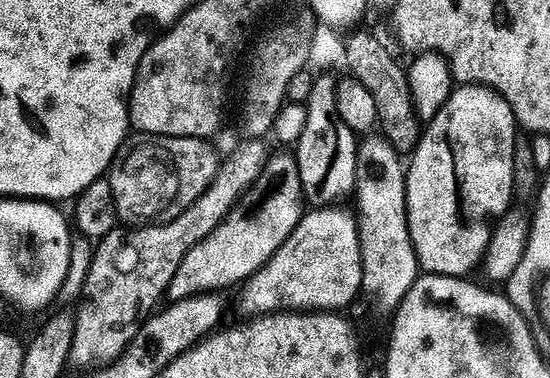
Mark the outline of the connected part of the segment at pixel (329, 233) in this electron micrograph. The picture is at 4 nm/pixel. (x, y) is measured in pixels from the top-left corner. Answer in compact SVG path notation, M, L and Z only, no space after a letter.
M319 206L314 209L316 212L308 211L300 220L299 225L293 230L293 234L289 234L289 238L277 250L277 254L273 254L273 258L264 266L261 271L256 272L246 284L242 287L243 293L239 296L239 312L243 318L258 318L261 316L269 316L276 312L329 312L338 313L339 308L347 308L355 299L360 299L361 289L363 287L363 263L361 262L361 242L359 241L359 221L354 215L351 216L347 212L342 212L339 206Z

